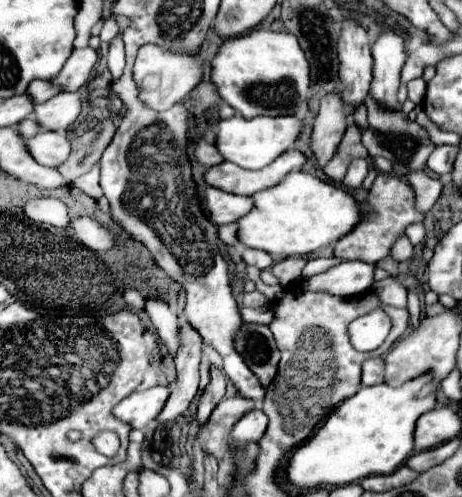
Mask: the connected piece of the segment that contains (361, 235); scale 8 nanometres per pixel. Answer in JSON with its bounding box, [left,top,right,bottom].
[334,175,424,261]

